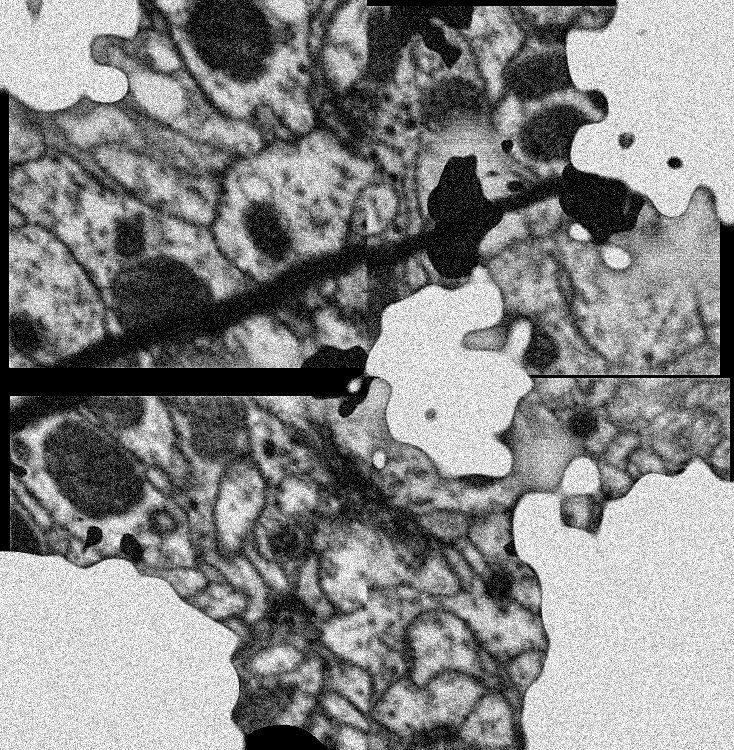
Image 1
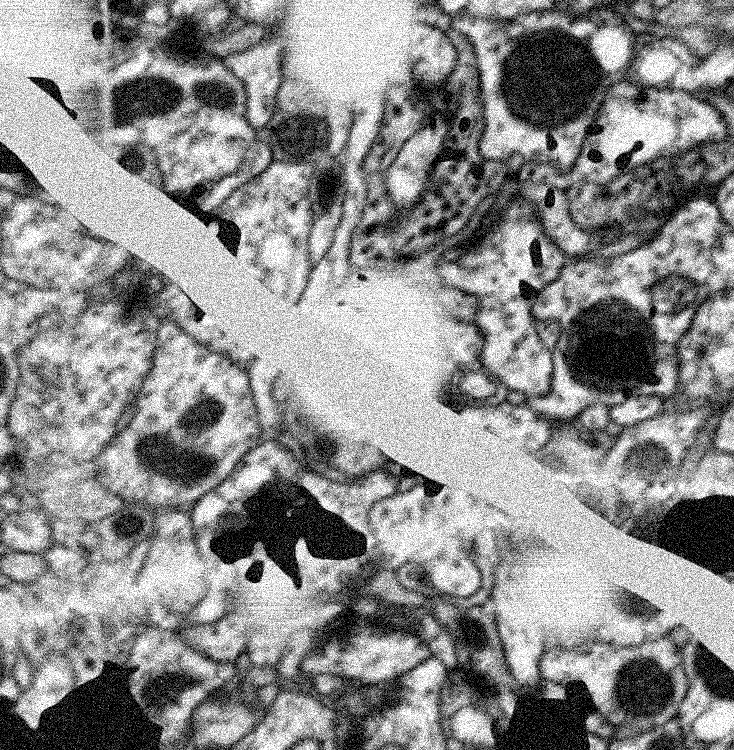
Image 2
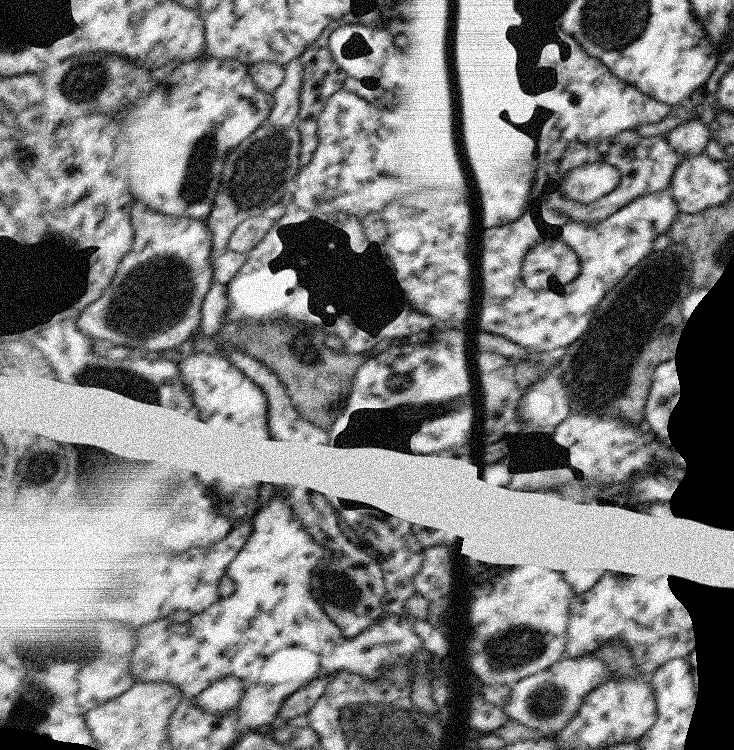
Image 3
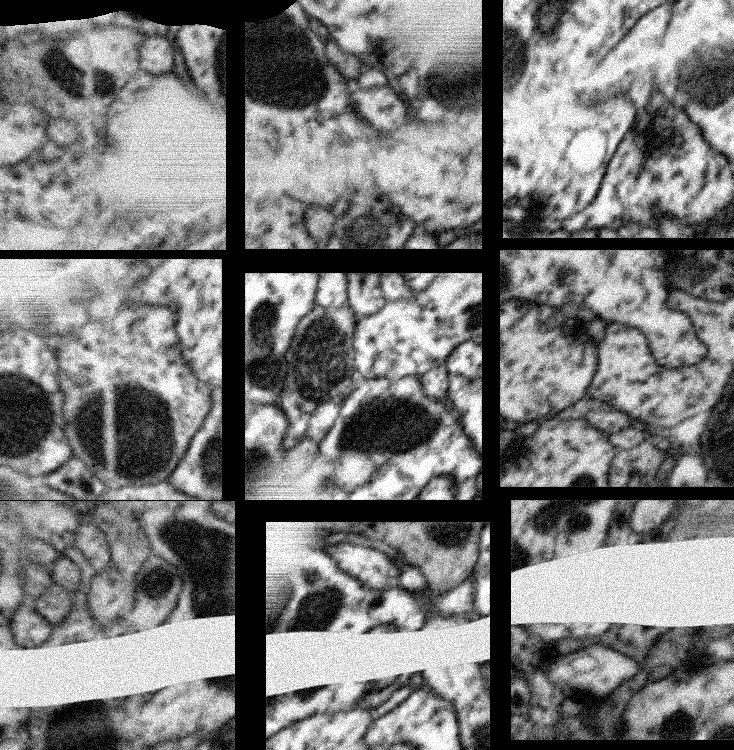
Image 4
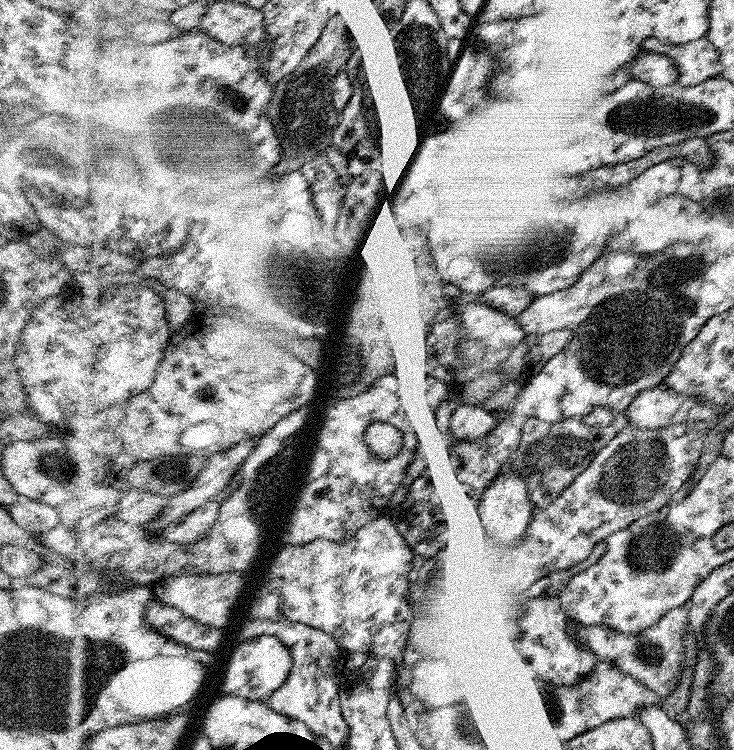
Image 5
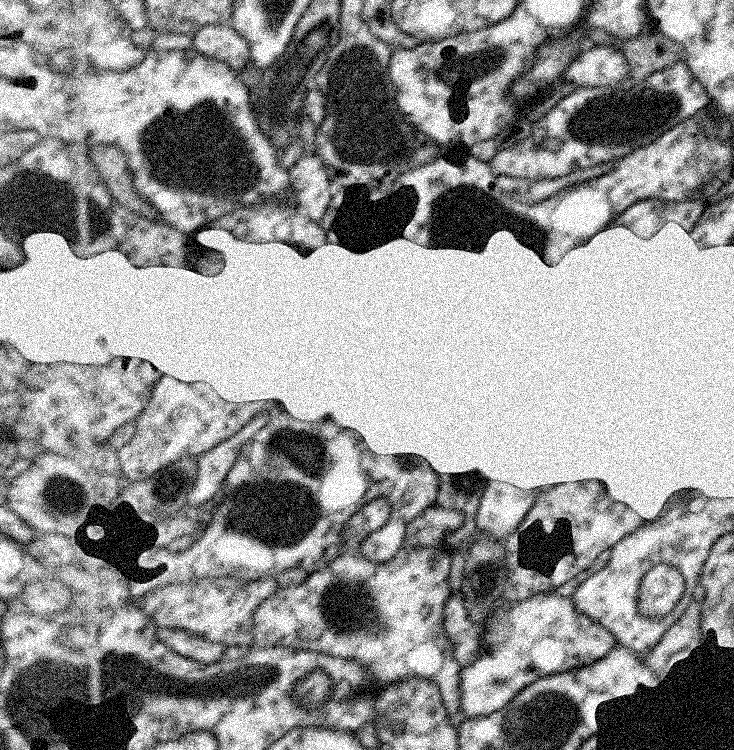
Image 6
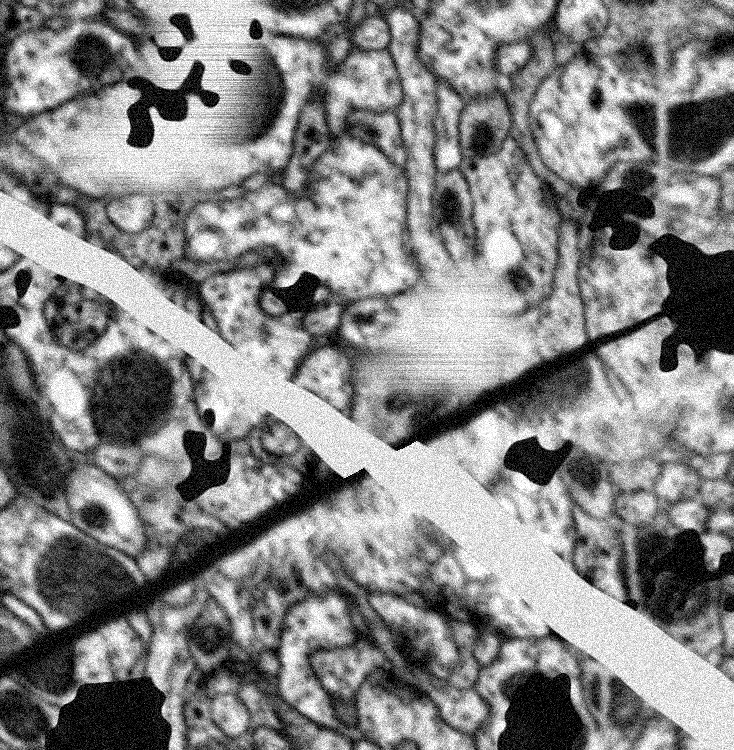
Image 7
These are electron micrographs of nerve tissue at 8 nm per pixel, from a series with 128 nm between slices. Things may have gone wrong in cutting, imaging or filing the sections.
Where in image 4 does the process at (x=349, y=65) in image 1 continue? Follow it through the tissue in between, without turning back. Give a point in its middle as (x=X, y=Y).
(x=382, y=107)

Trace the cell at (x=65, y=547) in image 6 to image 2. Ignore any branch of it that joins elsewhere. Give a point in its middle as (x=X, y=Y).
(x=24, y=567)

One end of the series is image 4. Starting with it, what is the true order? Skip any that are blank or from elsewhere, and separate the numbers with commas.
4, 3, 7, 2, 1, 5, 6

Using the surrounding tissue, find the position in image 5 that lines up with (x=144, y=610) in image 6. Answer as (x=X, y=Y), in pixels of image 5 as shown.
(x=141, y=588)

